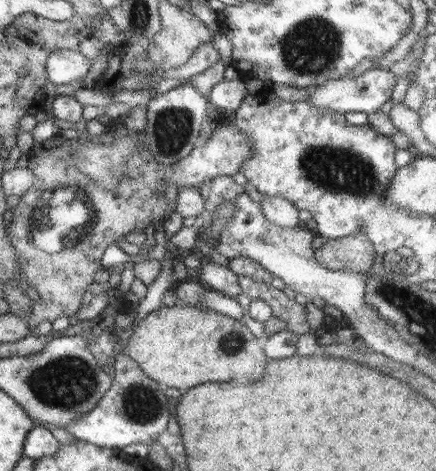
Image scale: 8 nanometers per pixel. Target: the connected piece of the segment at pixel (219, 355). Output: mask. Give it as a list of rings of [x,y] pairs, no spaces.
[[[181,304],[163,306],[138,320],[132,329],[132,336],[126,342],[123,354],[132,358],[152,380],[164,388],[177,388],[180,392],[186,392],[204,382],[230,382],[238,378],[238,372],[248,372],[250,380],[260,380],[268,362],[263,343],[240,320],[209,308]]]

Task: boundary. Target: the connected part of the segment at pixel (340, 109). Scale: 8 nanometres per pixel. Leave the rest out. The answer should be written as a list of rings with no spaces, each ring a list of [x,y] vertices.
[[[368,69],[360,76],[352,77],[346,76],[339,78],[338,80],[329,80],[324,84],[316,86],[316,91],[310,93],[310,97],[307,100],[311,105],[314,105],[317,109],[325,111],[330,109],[331,111],[346,114],[346,112],[365,112],[366,114],[372,114],[379,112],[384,106],[385,102],[388,102],[392,98],[392,90],[396,84],[396,76],[389,69]]]

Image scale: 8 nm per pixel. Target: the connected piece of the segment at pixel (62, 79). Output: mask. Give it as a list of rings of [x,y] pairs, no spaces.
[[[56,49],[49,51],[47,72],[54,85],[77,84],[90,70],[93,61],[88,60],[80,51]]]

